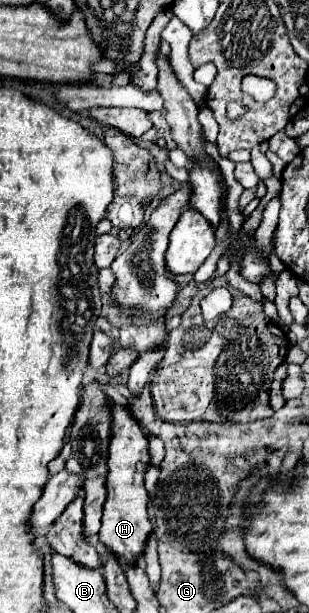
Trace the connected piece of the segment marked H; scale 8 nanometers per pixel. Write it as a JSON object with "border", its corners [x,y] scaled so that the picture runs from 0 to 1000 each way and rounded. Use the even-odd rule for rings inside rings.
{"border":[[[359,659],[359,715],[353,715],[353,747],[346,747],[346,819],[333,829],[333,845],[327,845],[327,865],[320,865],[320,881],[385,910],[405,910],[411,920],[437,920],[450,907],[463,904],[463,887],[495,865],[482,838],[476,838],[476,822],[482,822],[482,806],[469,799],[469,770],[482,763],[482,731],[476,731],[476,715],[450,698],[450,688],[437,685],[430,672],[417,662],[398,659]]]}

